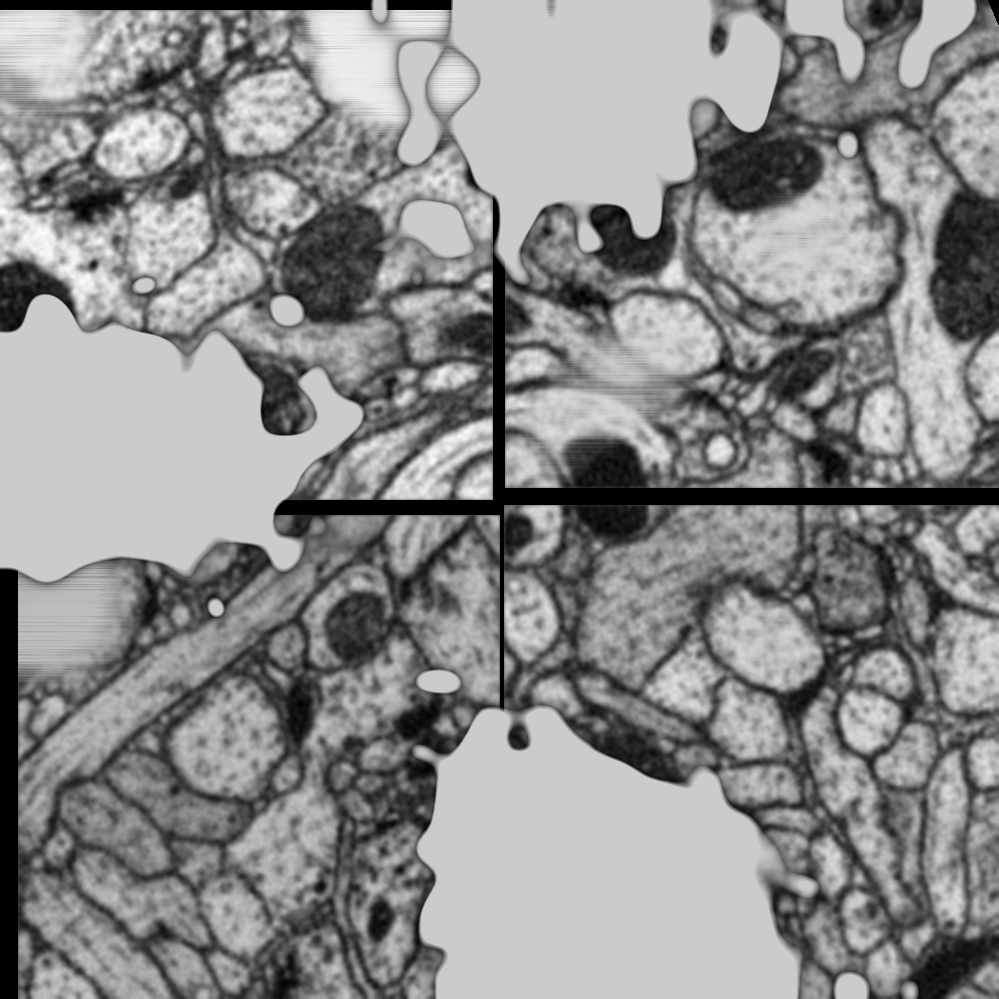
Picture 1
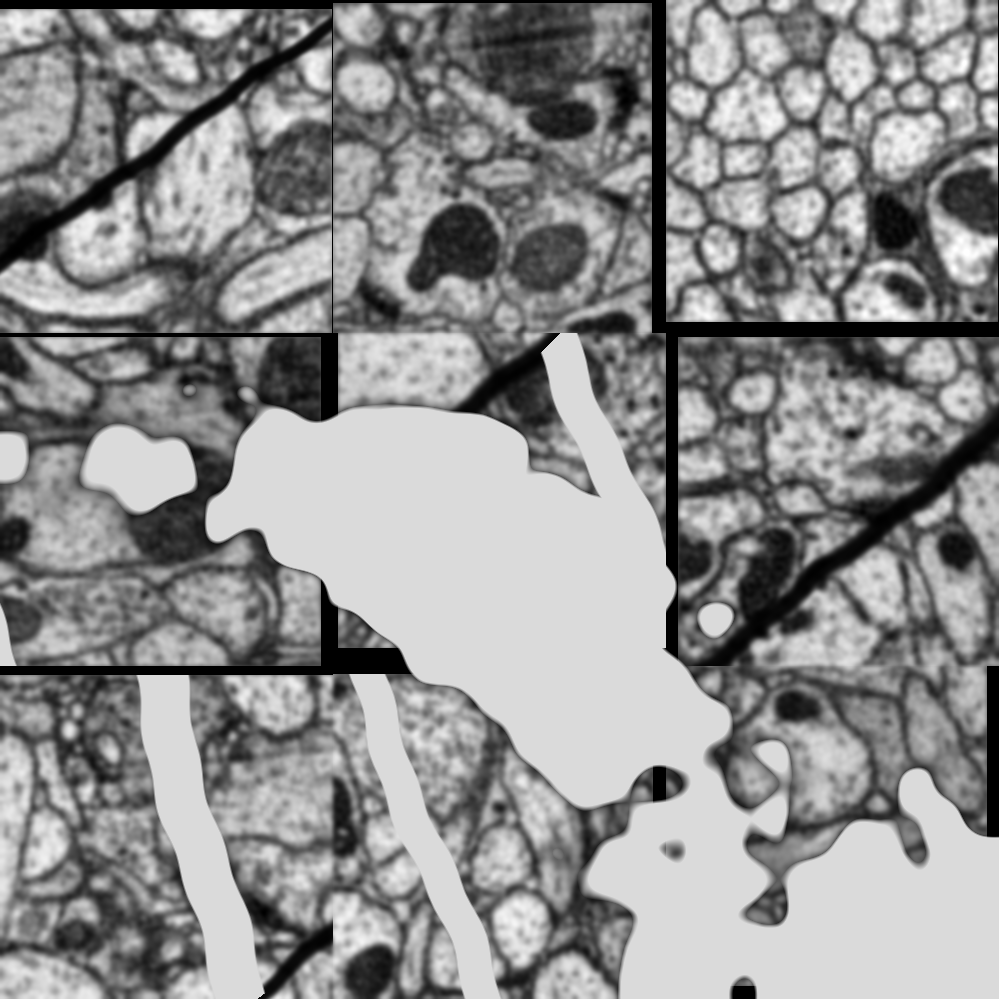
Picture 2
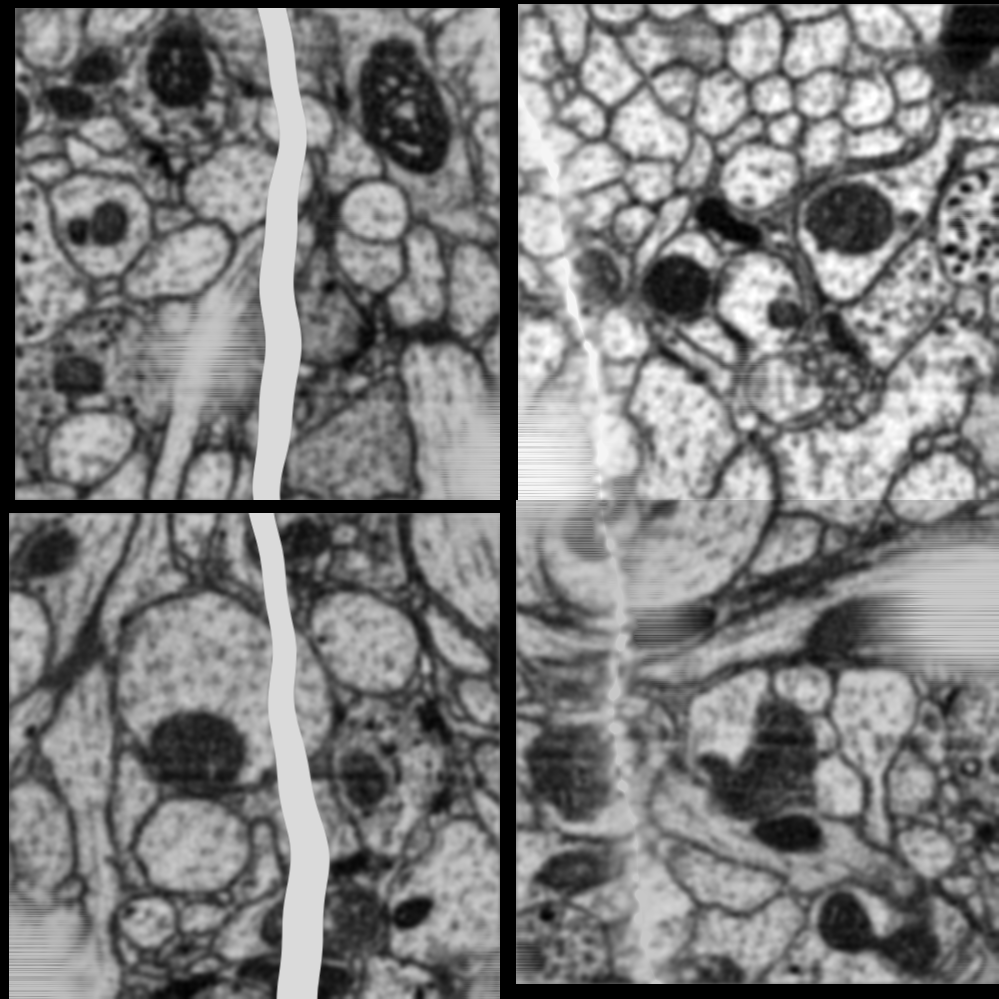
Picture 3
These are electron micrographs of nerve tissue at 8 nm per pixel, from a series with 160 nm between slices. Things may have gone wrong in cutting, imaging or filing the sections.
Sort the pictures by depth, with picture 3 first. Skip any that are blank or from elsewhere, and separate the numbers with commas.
3, 1, 2

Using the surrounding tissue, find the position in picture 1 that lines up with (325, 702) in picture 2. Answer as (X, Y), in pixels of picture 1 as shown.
(709, 654)

